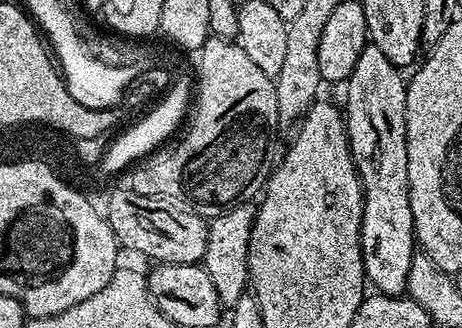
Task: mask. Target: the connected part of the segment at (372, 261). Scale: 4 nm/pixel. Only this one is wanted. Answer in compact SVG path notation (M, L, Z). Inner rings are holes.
M369 44L358 56L358 64L354 64L354 72L348 78L346 89L348 89L348 110L346 106L346 125L348 127L348 143L352 148L352 159L356 165L356 171L360 177L360 183L364 189L364 211L362 212L362 232L360 233L360 243L362 244L362 256L364 257L364 277L369 283L372 282L377 291L382 294L403 295L408 288L408 277L410 276L410 266L412 257L418 252L416 240L416 229L414 228L414 216L410 212L410 192L408 191L408 157L406 156L406 92L408 84L401 67L396 66L387 59L385 53L380 48Z

